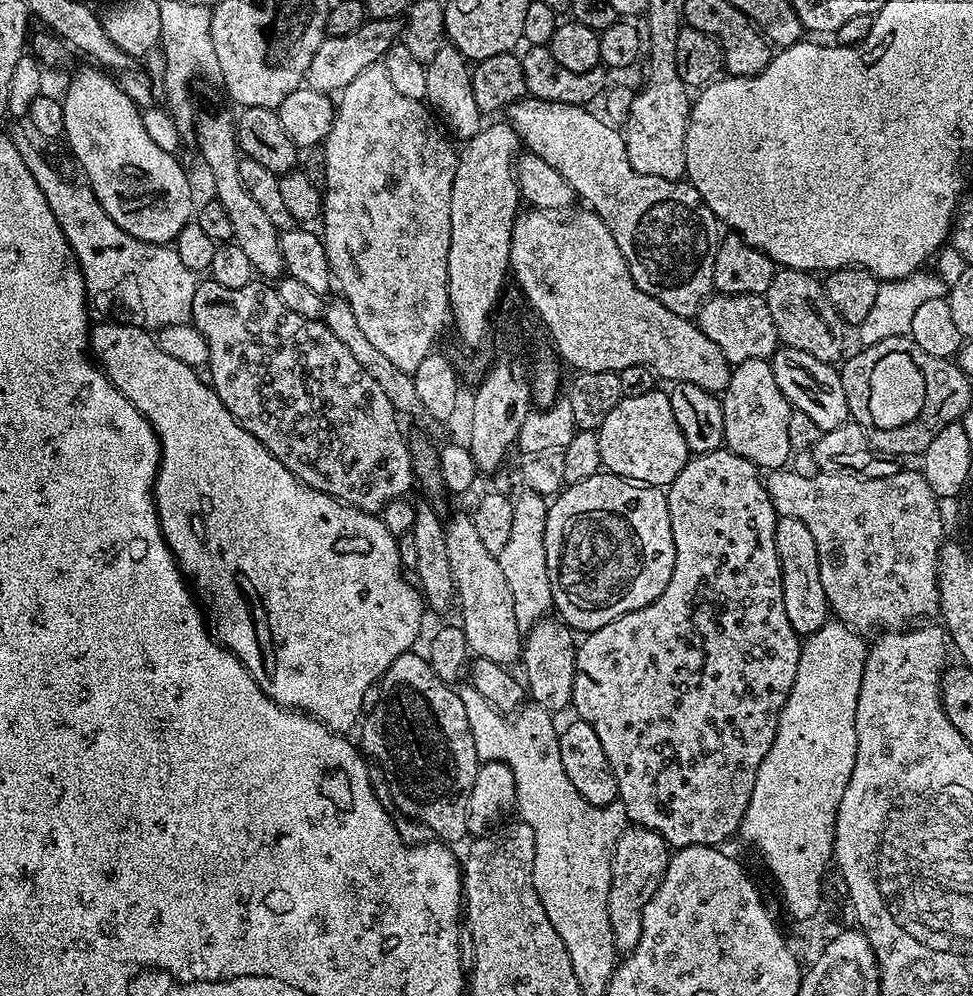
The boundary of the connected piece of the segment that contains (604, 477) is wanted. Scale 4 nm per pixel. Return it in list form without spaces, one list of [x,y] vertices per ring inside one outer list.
[[[602,470],[594,478],[586,478],[586,482],[567,485],[548,504],[545,546],[552,603],[559,619],[573,630],[593,632],[622,614],[650,606],[666,590],[676,561],[668,497],[659,487],[623,480]]]

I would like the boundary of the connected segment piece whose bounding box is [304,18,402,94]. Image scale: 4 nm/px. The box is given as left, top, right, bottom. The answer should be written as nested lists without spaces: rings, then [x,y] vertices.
[[[366,19],[353,33],[344,37],[325,35],[322,46],[318,46],[314,59],[310,61],[310,70],[306,70],[304,84],[319,92],[339,94],[366,66],[381,63],[384,55],[392,49],[401,35],[402,28],[396,20]]]

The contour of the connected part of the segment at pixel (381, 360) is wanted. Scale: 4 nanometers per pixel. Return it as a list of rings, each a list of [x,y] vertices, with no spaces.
[[[339,294],[333,295],[325,303],[323,322],[330,330],[330,334],[334,334],[334,338],[338,338],[338,342],[342,342],[346,346],[346,350],[350,350],[350,354],[354,354],[358,366],[362,366],[362,370],[366,370],[366,374],[370,374],[370,378],[374,378],[374,382],[378,382],[378,386],[382,386],[386,398],[390,398],[390,402],[401,417],[413,416],[421,424],[417,425],[424,430],[428,430],[430,426],[433,427],[432,416],[424,408],[421,389],[416,389],[416,384],[412,381],[413,373],[398,370],[398,366],[394,366],[394,362],[390,362],[390,358],[386,358],[386,354],[382,354],[366,339],[366,334],[362,334],[362,329],[358,327],[358,322],[354,318],[354,310],[350,310],[350,302],[346,302],[344,297]]]

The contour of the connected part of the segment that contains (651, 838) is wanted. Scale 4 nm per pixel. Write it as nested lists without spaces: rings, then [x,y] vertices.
[[[629,826],[618,838],[610,862],[610,894],[606,902],[617,953],[627,954],[634,950],[634,946],[638,946],[638,938],[642,934],[644,907],[646,902],[650,902],[666,874],[669,855],[668,843],[649,828]]]

